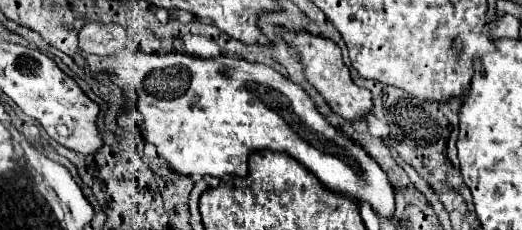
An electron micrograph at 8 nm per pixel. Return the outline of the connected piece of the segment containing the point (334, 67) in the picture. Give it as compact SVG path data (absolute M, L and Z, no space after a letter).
M285 33L285 39L291 43L291 47L295 47L301 55L301 61L305 63L305 77L307 81L325 97L325 101L331 105L331 109L341 115L343 119L349 121L357 121L357 119L365 119L365 115L371 113L373 109L373 97L371 91L359 87L353 83L351 75L349 75L349 67L343 63L341 57L341 49L325 39L325 37L315 37L309 33Z

